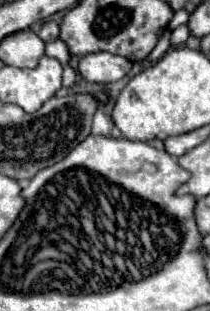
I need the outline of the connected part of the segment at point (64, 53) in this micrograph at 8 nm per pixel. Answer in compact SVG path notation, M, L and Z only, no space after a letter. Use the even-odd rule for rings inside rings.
M61 39L47 43L47 51L45 51L45 53L47 53L47 57L55 57L55 59L59 59L61 63L69 63L69 59L71 59L69 47L67 47Z

